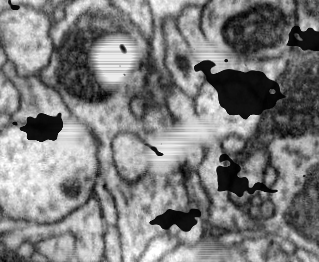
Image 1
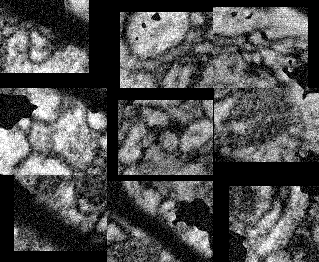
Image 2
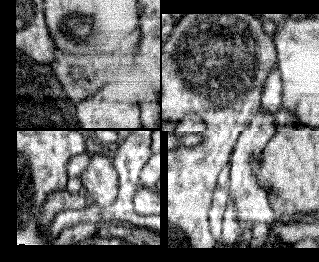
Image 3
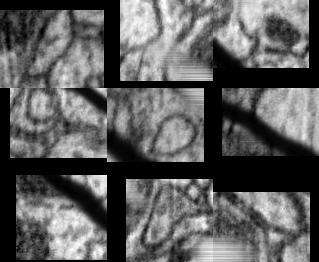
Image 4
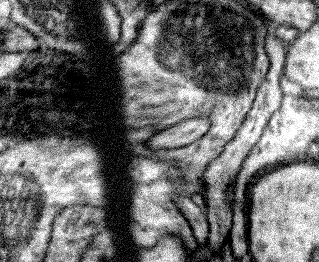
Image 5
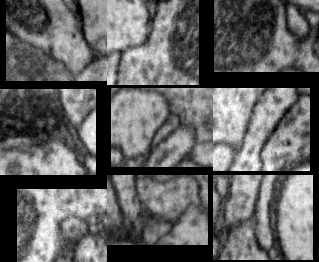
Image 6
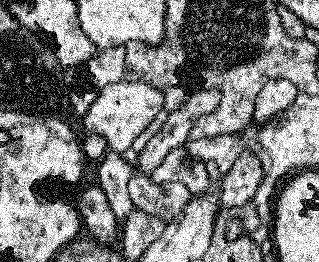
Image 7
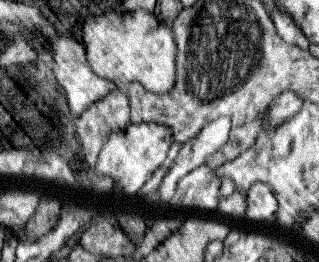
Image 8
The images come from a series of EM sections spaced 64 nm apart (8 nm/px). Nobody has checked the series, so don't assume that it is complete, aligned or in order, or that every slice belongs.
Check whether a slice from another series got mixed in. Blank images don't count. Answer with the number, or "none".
2

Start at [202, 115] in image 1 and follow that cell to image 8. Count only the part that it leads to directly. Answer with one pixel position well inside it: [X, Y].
[137, 157]

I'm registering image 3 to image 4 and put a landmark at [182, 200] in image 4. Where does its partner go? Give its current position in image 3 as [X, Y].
[64, 195]

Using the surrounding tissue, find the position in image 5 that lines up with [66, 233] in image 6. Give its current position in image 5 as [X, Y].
[75, 218]

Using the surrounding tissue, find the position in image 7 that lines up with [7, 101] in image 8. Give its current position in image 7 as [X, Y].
[3, 62]

